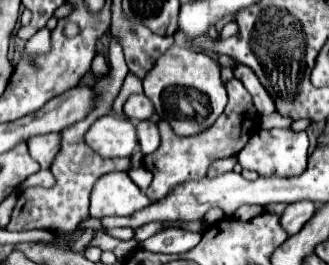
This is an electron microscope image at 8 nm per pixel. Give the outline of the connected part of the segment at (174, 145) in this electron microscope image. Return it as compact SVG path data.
M230 79L226 83L228 89L228 105L224 109L224 113L216 119L216 123L204 131L198 133L196 137L180 137L172 133L172 127L164 120L160 120L160 147L144 157L144 167L154 175L150 187L146 189L146 195L150 197L150 201L160 201L164 197L168 197L170 189L176 189L180 185L184 185L186 181L198 181L204 179L208 173L208 167L222 157L230 157L240 153L240 149L248 143L248 139L252 137L252 133L258 131L258 123L260 117L252 105L252 97L250 93L244 89L244 85L238 79Z

